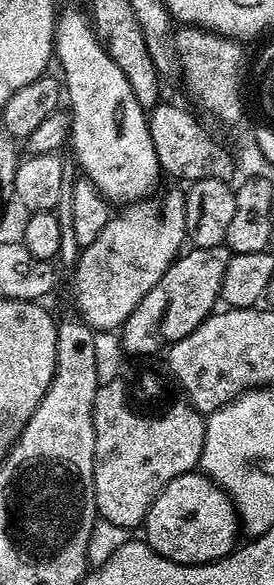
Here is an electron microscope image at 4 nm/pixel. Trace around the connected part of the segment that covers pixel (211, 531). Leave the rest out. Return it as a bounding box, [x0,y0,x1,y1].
[144,471,240,565]

